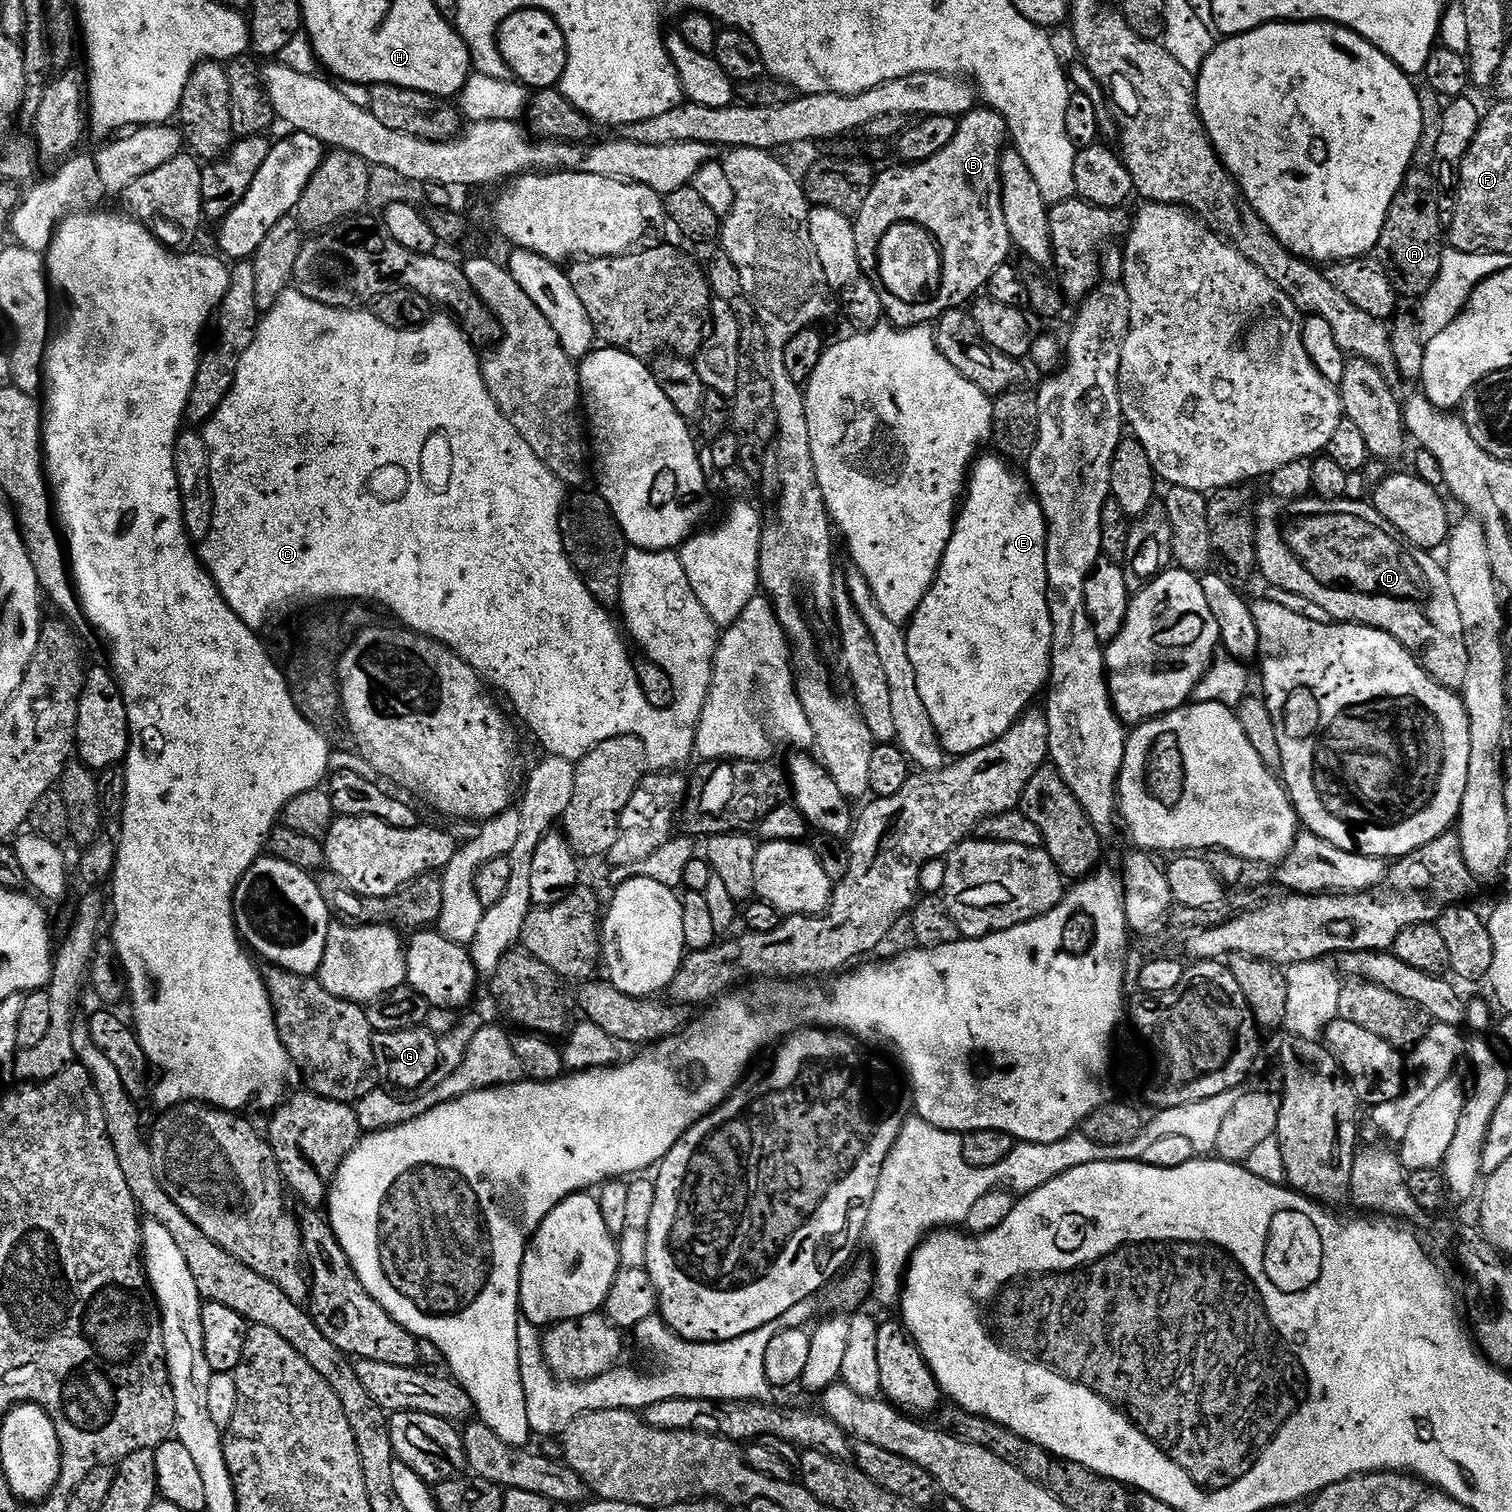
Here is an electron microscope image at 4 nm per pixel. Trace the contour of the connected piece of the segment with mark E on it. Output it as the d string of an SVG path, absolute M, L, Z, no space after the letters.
M996 454L991 455L981 455L970 469L970 479L966 484L966 499L955 517L952 537L946 546L946 554L940 563L936 581L928 588L928 592L922 598L918 610L906 628L910 662L914 662L914 670L918 678L918 694L922 694L922 702L934 722L934 730L944 746L945 753L956 758L968 756L974 750L982 750L982 746L1006 734L1006 730L1010 730L1010 726L1014 726L1029 705L1035 701L1032 699L1039 692L1041 695L1045 691L1048 672L1052 668L1052 619L1048 605L1048 575L1046 574L1046 538L1048 537L1046 518L1042 514L1042 506L1032 495L1032 485L1027 479L1021 473L1019 476L1012 469L1015 467L1007 459Z

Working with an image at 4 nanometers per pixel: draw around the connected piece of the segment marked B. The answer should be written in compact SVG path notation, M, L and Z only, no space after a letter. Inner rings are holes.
M977 106L959 121L956 136L950 142L950 146L946 146L946 150L938 150L938 154L934 154L934 158L930 158L921 164L904 164L903 166L899 166L900 168L888 168L885 172L881 171L879 175L877 175L874 186L870 190L870 194L866 194L866 203L862 205L862 210L860 212L862 214L866 214L866 212L868 212L868 214L888 214L890 220L874 220L874 236L872 236L872 240L870 240L870 236L868 236L868 240L864 240L864 246L858 244L858 262L860 263L861 273L870 281L874 286L874 290L878 292L878 297L881 298L883 315L887 317L888 320L889 318L892 319L893 321L889 321L891 321L897 329L918 328L931 325L933 322L939 320L941 314L948 311L949 308L964 306L964 303L967 305L973 297L983 293L985 289L987 289L988 280L994 274L994 270L998 270L998 266L1009 263L1011 256L1008 255L1013 255L1014 249L1012 246L1012 239L1010 238L1010 230L1006 230L1006 214L1002 214L1002 182L1000 181L1000 154L1005 151L1009 140L1008 123L996 112L993 112L991 108L987 106ZM902 218L904 218L904 220L910 220L912 226L922 226L929 230L937 230L936 228L940 228L940 236L938 232L938 244L937 241L933 239L931 242L914 242L914 244L910 246L910 244L906 242L906 236L904 236L904 240L900 238L900 244L892 244L890 250L888 250L888 248L884 246L886 242L882 242L882 240L884 240L882 232L884 232L892 222L902 220ZM902 246L904 246L904 250L908 250L908 248L914 250L916 256L912 256L912 254L898 256L898 248L902 248Z

